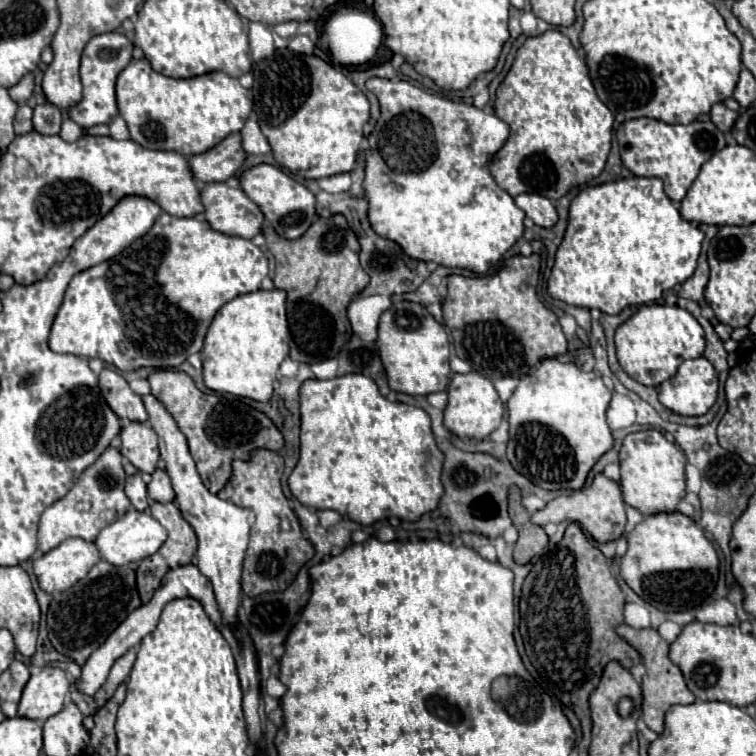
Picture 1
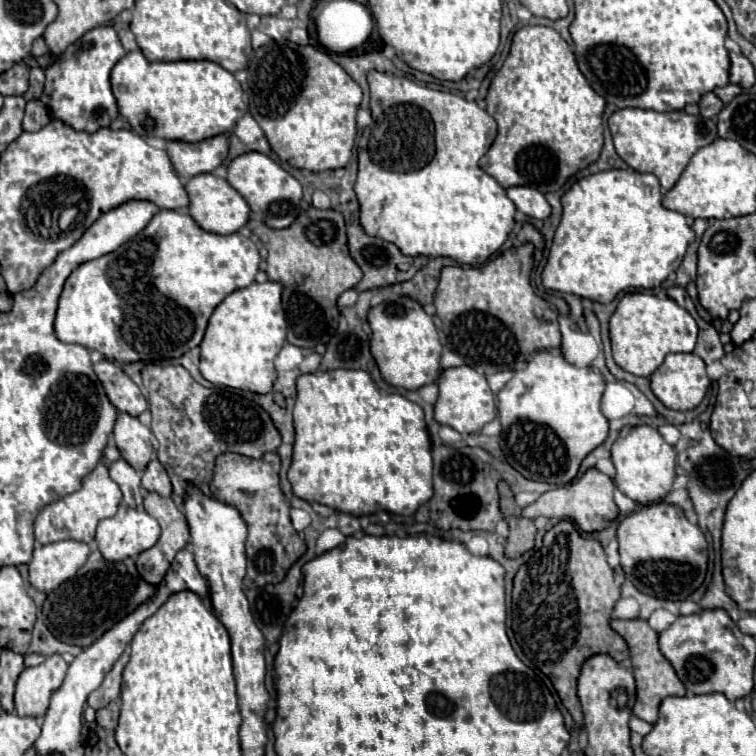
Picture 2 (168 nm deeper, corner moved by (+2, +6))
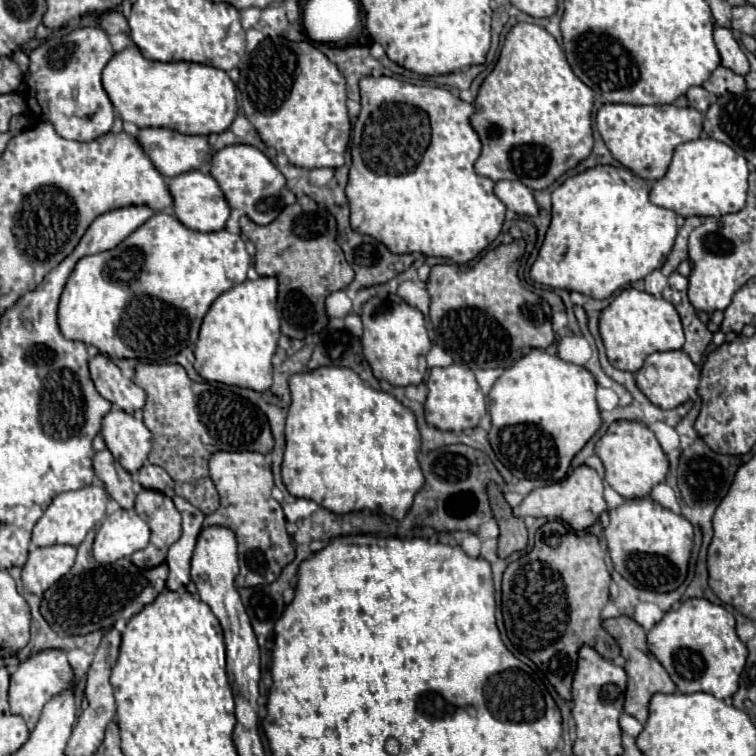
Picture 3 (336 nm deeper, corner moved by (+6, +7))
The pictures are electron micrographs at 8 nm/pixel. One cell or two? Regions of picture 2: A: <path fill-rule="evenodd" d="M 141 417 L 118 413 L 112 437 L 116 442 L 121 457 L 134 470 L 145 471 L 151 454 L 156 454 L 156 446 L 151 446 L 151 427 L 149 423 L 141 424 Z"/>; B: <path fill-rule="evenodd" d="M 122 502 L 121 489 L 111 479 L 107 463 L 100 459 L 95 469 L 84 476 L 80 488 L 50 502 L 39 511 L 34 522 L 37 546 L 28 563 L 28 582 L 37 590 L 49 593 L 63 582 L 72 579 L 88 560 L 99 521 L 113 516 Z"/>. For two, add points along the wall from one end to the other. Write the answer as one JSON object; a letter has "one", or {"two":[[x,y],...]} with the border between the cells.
{"A":"one","B":{"two":[[91,545],[76,539],[61,539],[37,546]]}}

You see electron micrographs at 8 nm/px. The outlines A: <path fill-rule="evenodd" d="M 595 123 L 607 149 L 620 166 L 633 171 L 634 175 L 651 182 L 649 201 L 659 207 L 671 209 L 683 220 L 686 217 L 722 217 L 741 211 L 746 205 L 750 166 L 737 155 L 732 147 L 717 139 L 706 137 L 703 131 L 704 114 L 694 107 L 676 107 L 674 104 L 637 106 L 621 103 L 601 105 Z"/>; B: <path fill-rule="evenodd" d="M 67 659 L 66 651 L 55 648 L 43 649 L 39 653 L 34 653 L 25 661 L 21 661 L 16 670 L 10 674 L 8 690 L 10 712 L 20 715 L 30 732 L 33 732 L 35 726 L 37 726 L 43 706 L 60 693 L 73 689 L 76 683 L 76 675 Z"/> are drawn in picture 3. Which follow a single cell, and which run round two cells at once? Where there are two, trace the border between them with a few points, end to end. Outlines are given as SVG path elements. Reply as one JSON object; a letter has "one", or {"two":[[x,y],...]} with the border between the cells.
{"A":{"two":[[703,135],[678,145],[672,151],[670,163],[664,174],[651,182]]},"B":"one"}

